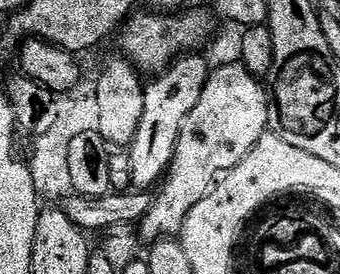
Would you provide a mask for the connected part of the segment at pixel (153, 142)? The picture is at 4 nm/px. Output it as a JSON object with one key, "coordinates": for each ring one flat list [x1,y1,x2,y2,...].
{"coordinates":[[184,54,167,69,156,75,152,84,148,83,144,90,144,116,140,128,129,145,131,165,133,166,132,185,158,185,167,174,167,168,177,146,177,138,181,134,181,122,197,106,197,98,201,98,201,90,209,75,209,67,199,54]]}

